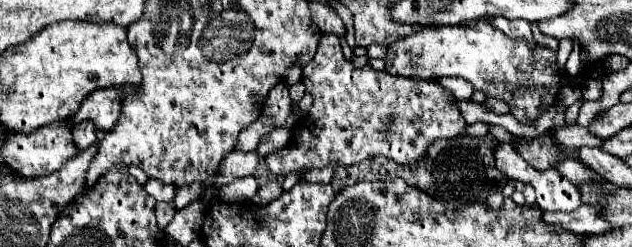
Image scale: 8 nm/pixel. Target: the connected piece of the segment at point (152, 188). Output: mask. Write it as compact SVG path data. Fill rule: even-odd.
M149 179L149 181L145 183L145 191L147 191L151 197L155 197L157 201L173 201L173 197L175 197L175 187L163 185L163 183L155 181L155 179Z

